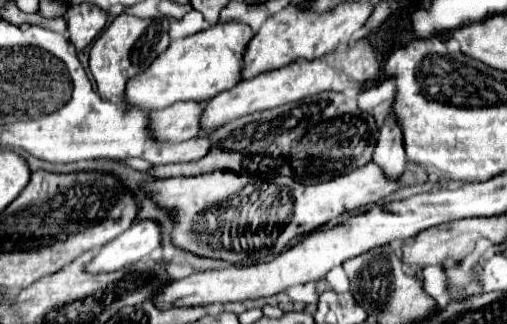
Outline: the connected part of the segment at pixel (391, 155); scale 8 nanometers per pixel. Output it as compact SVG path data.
M388 117L386 123L380 129L380 137L374 149L374 163L378 163L388 177L398 177L404 171L406 165L406 153L404 153L404 139L402 129L396 117Z

